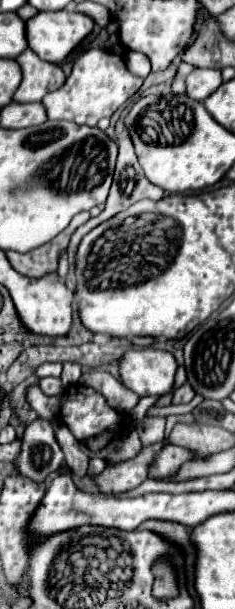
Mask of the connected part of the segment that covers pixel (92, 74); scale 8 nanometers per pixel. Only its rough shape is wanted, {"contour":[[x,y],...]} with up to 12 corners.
{"contour":[[88,48],[42,98],[50,120],[96,126],[144,80]]}

